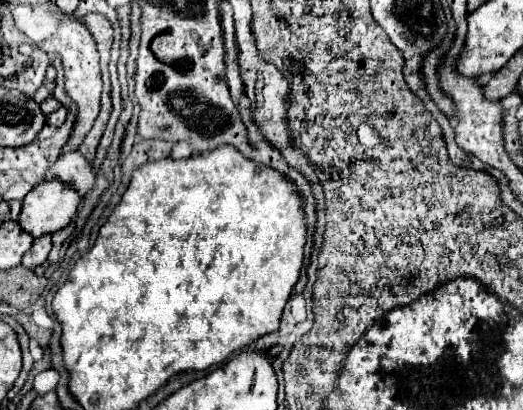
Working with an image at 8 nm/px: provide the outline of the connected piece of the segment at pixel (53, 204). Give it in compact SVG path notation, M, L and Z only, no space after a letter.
M42 181L22 199L22 211L20 211L18 219L16 219L16 223L20 225L20 229L30 233L34 239L44 237L44 235L52 235L52 233L64 229L70 223L70 219L76 213L80 201L82 199L80 199L78 191L74 187L70 187L68 183Z

